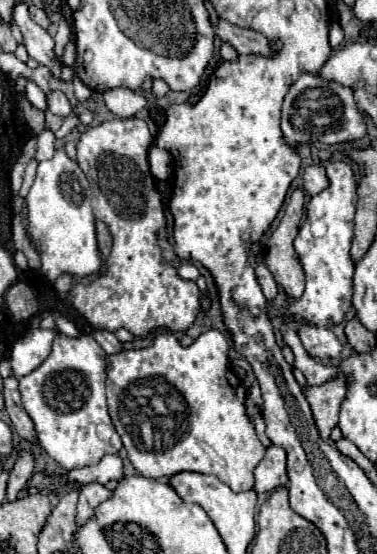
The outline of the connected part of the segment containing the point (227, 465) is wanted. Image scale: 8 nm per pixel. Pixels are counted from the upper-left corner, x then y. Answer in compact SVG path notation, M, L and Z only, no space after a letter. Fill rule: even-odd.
M207 330L203 332L191 346L183 348L179 344L179 340L171 334L171 332L163 332L163 334L157 334L157 338L153 340L153 344L149 348L143 348L143 350L125 350L125 352L119 352L119 354L113 354L109 356L109 368L107 368L107 404L109 404L109 414L111 414L111 420L117 428L117 432L121 434L121 440L123 440L123 446L129 454L129 460L131 464L137 468L137 472L145 478L163 478L163 476L171 476L171 474L177 474L177 472L183 472L183 470L189 470L189 472L201 472L201 474L213 474L217 476L219 480L223 480L227 486L231 486L233 492L245 492L245 490L251 490L253 488L253 472L257 468L257 464L263 460L265 456L265 448L263 444L259 442L257 434L255 434L255 428L253 424L247 420L245 416L245 394L247 394L247 388L243 386L243 382L229 370L229 358L227 358L227 352L229 352L229 346L227 346L227 340L221 332L217 330Z

